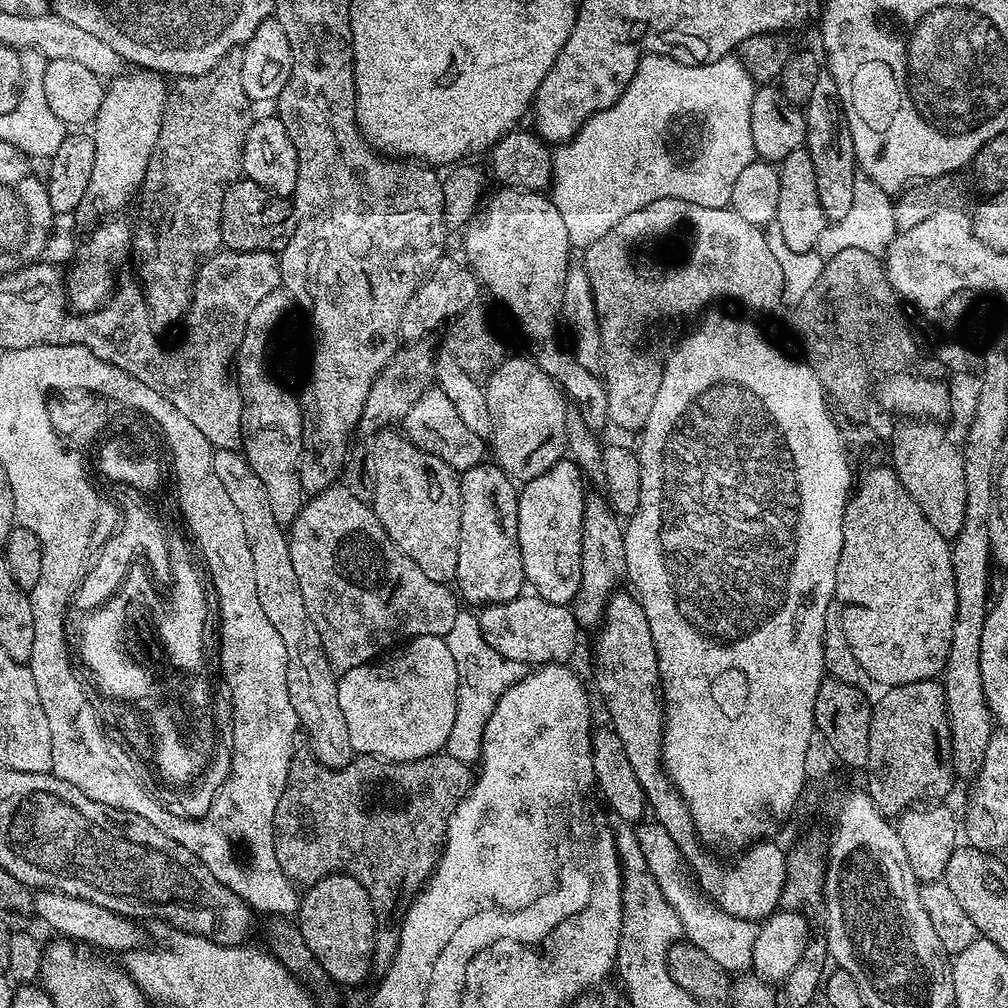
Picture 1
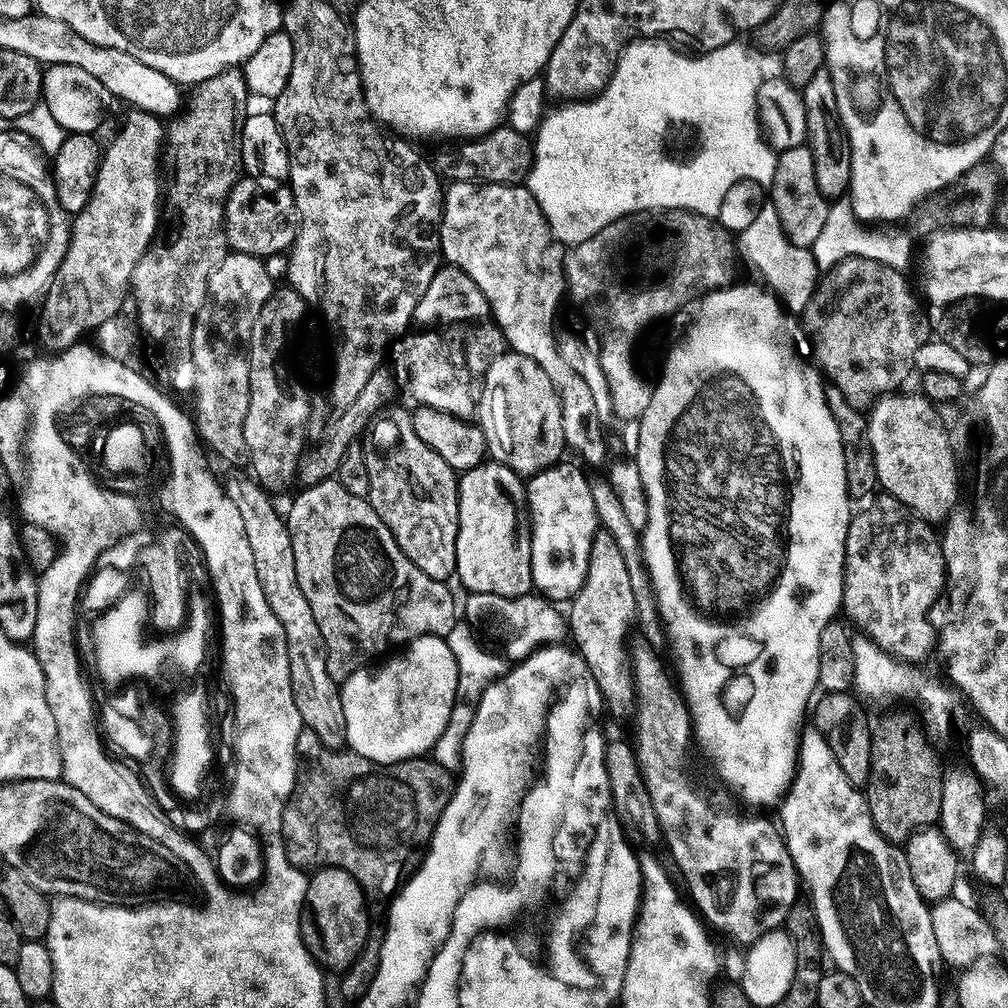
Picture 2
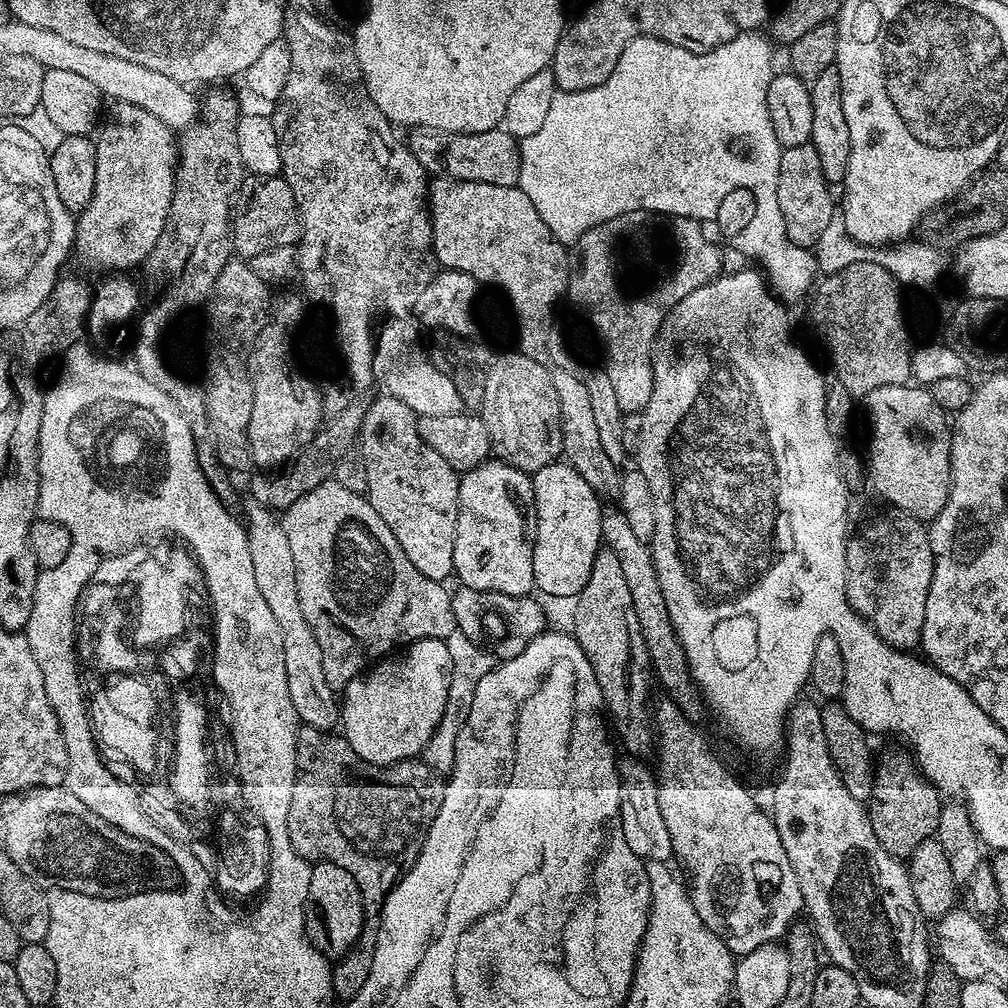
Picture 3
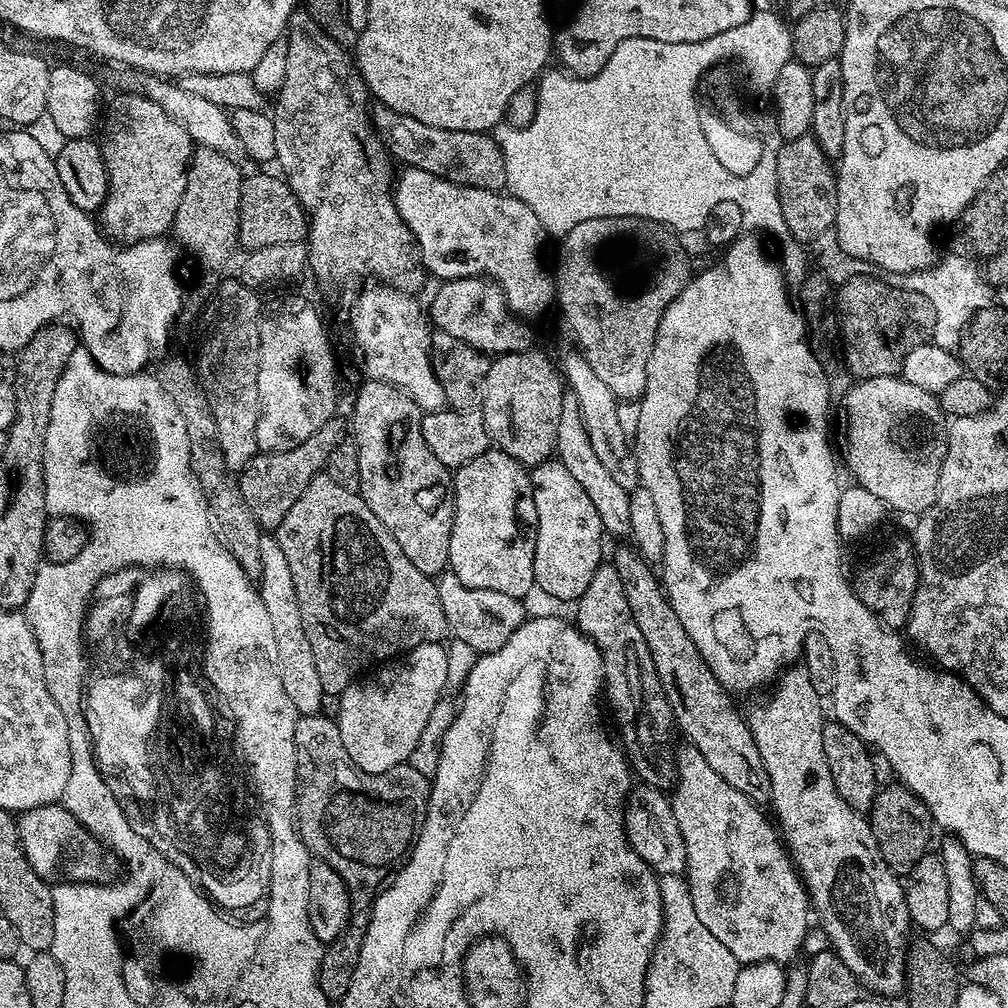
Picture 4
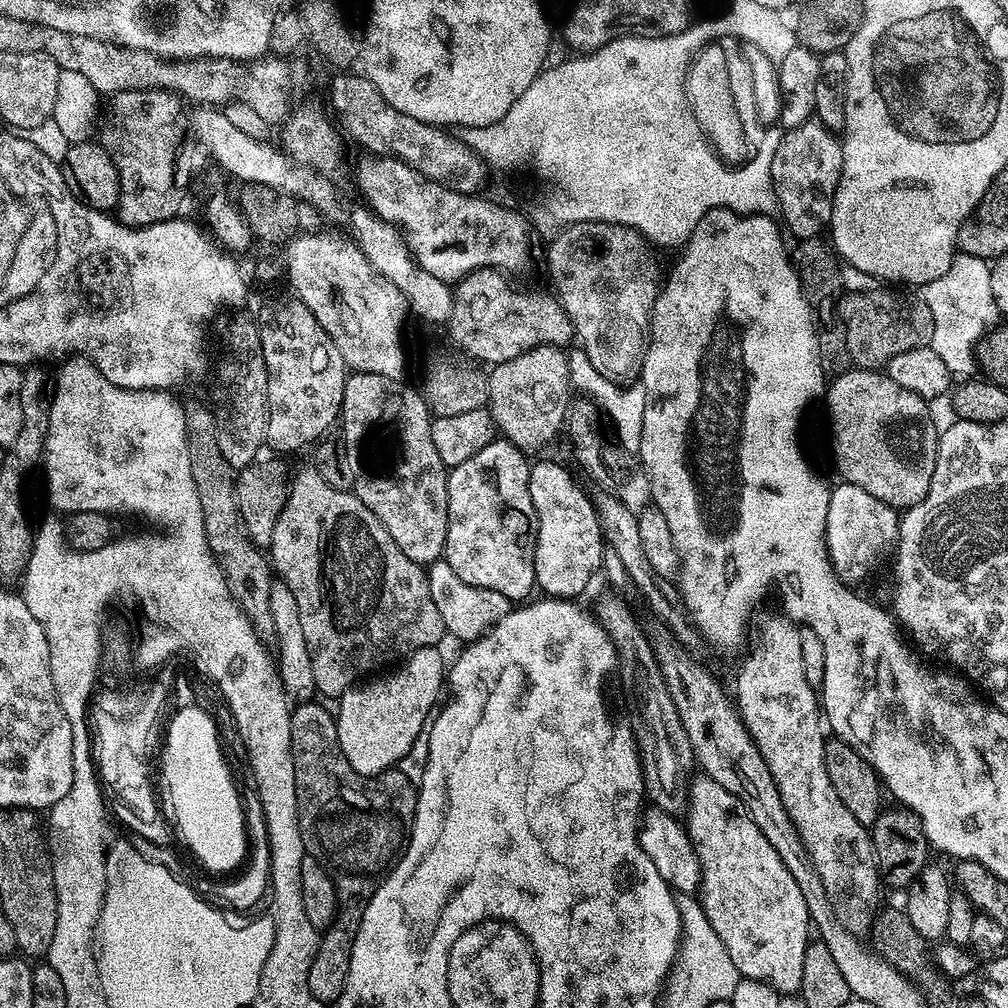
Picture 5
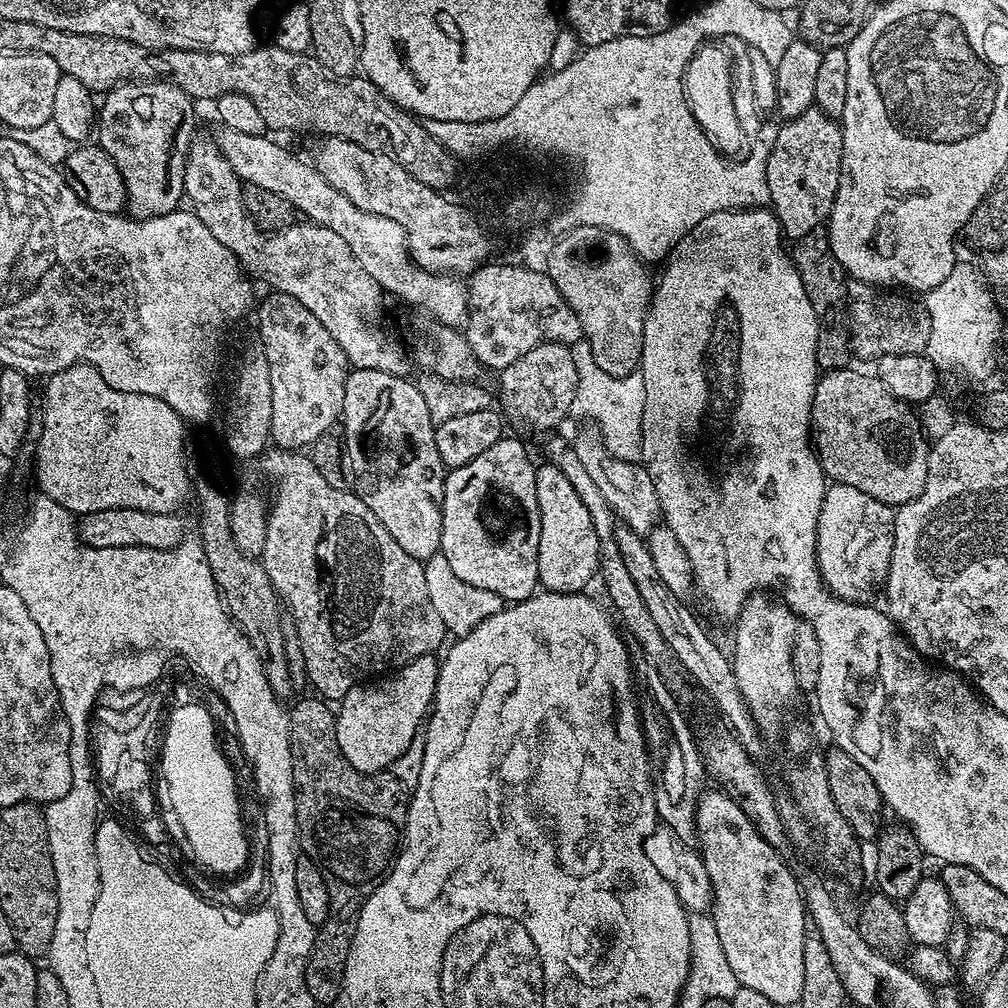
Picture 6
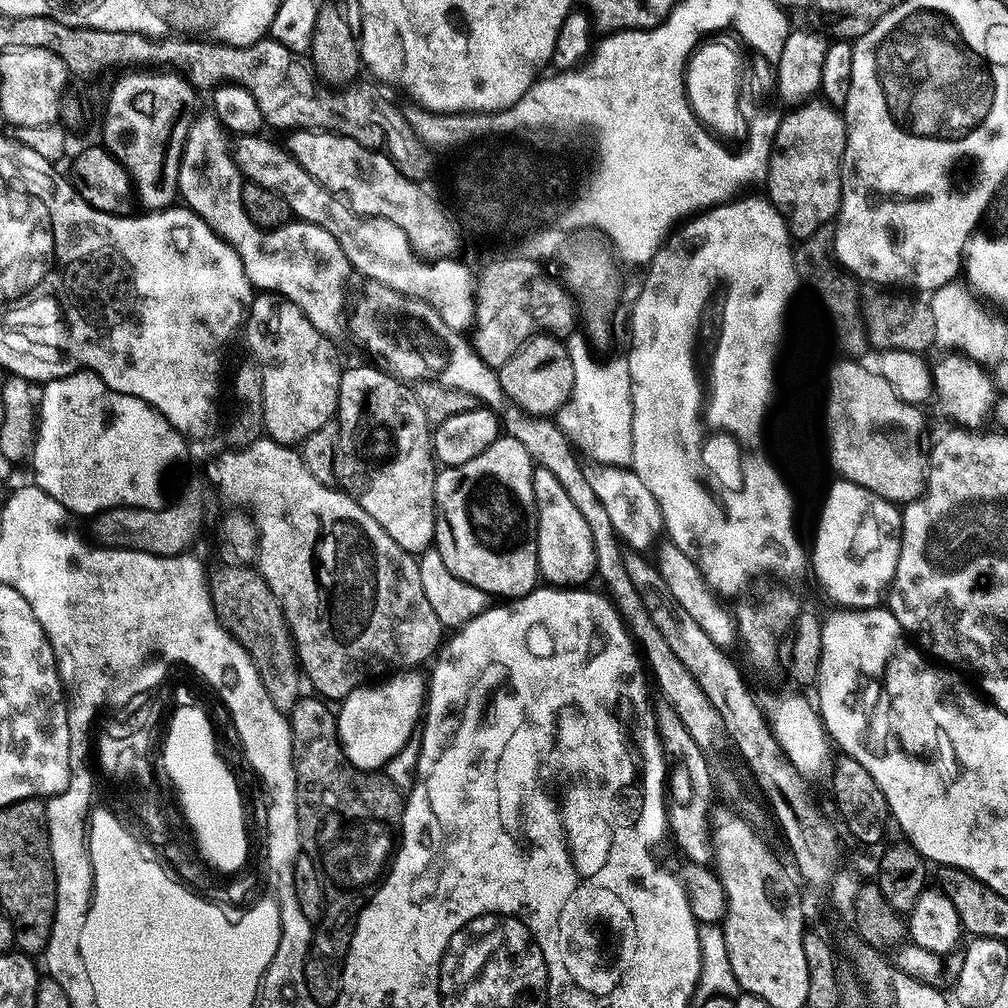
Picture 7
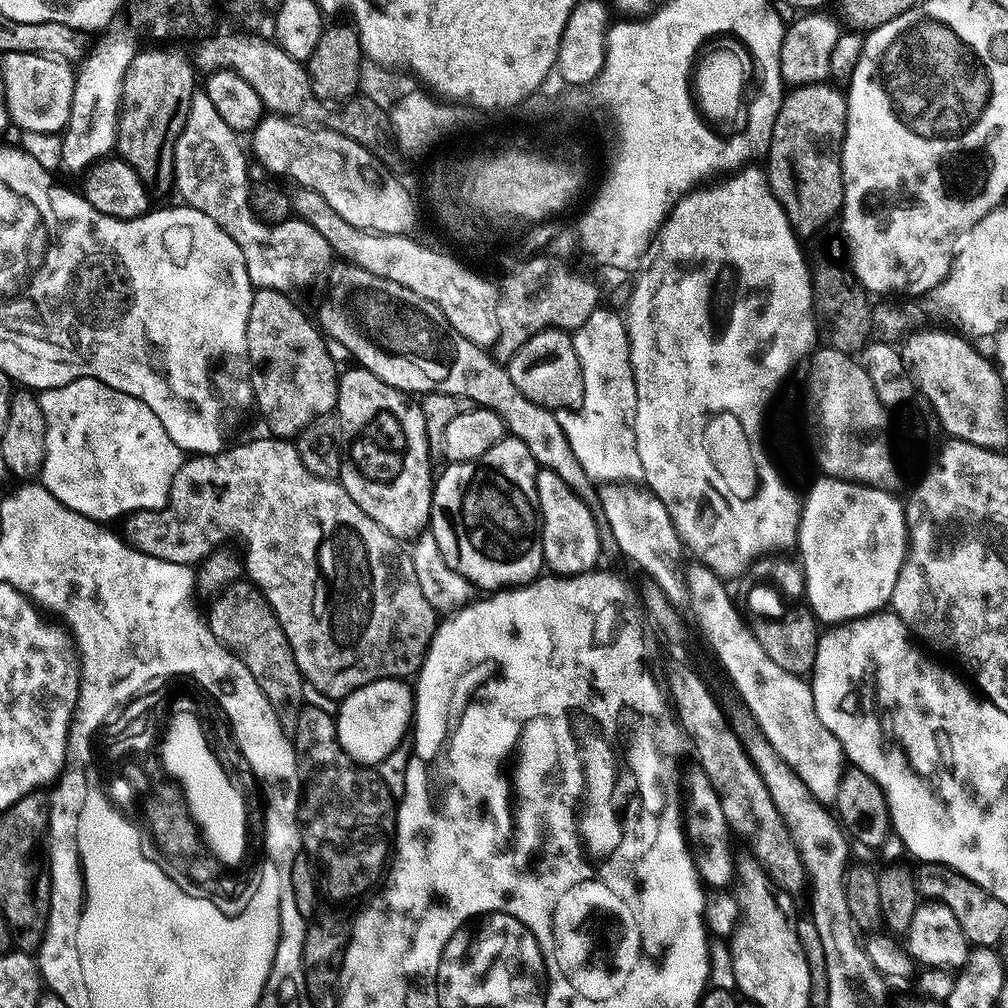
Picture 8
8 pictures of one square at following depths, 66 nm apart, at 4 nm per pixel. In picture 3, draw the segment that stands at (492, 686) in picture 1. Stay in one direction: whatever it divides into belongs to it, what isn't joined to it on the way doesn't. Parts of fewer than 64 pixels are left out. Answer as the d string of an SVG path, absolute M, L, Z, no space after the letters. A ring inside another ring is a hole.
M454 631L448 636L446 643L452 659L452 685L448 691L448 705L444 711L444 717L438 722L434 734L428 739L428 745L422 753L424 763L441 774L451 773L452 767L456 764L458 734L462 730L468 709L472 707L472 695L476 684L494 667L493 657L481 645L468 638L466 634Z

